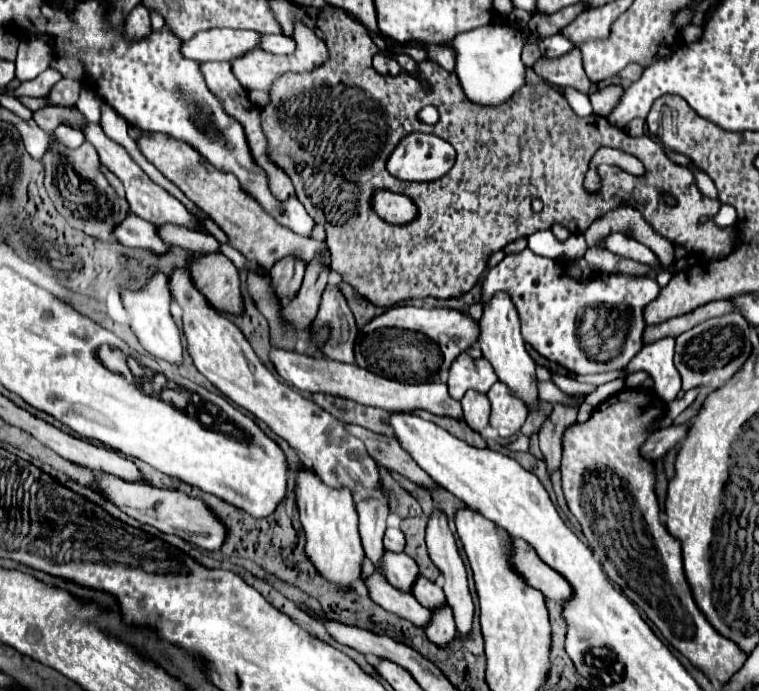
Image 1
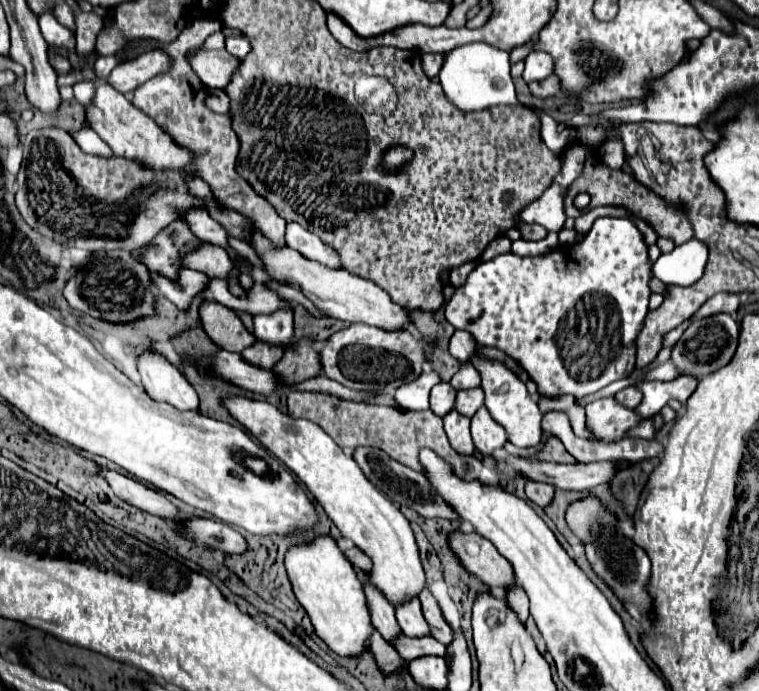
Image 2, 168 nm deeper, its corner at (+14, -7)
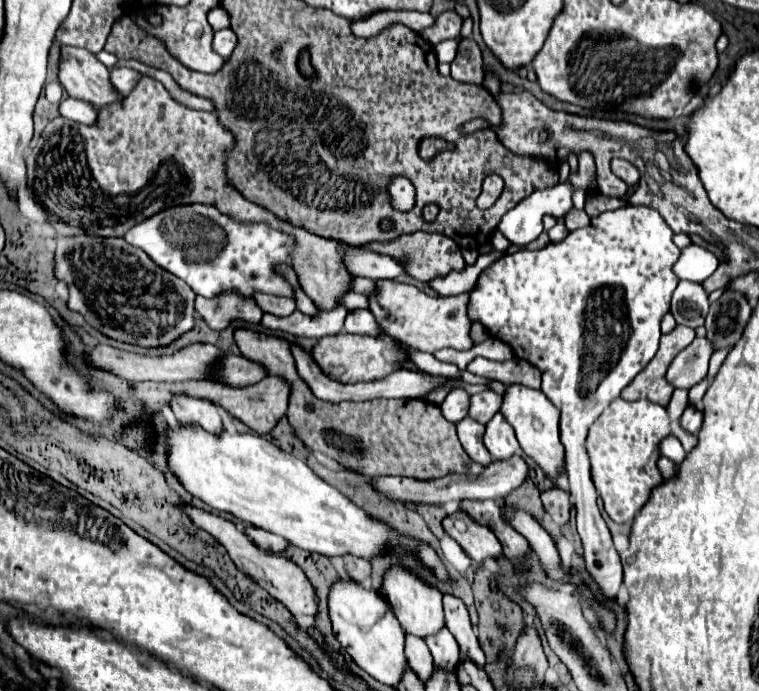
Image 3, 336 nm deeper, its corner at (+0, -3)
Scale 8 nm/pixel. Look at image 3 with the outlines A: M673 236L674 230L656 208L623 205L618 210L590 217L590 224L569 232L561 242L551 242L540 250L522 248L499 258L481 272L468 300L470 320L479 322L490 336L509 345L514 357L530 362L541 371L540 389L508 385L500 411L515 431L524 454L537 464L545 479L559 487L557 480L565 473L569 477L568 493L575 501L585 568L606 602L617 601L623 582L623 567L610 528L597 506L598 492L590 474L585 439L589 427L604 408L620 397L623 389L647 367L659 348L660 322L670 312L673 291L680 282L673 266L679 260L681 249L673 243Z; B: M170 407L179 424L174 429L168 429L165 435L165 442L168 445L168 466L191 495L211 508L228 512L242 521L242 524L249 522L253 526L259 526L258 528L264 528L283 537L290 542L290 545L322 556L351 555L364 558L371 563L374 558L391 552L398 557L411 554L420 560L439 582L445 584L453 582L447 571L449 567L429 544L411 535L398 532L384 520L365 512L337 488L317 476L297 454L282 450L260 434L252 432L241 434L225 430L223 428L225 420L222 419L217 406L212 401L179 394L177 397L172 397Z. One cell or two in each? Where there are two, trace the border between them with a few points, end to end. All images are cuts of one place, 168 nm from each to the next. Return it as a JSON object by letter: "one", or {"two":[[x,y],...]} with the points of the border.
{"A":{"two":[[540,389],[559,412],[559,438],[564,448],[566,472]]},"B":{"two":[[178,425],[202,427],[206,431],[217,435],[225,430]]}}

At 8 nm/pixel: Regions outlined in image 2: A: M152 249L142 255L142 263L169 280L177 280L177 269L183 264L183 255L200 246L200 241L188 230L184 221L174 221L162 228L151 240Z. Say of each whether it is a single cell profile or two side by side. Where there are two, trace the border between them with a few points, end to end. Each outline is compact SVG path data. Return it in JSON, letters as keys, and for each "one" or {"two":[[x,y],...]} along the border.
{"A":"one"}

